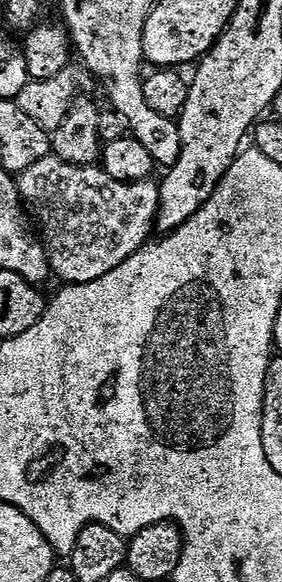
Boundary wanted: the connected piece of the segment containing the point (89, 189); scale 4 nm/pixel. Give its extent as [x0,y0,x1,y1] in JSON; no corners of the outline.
[18,154,160,286]

